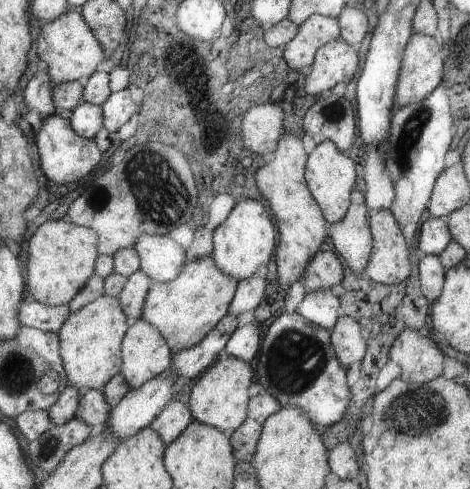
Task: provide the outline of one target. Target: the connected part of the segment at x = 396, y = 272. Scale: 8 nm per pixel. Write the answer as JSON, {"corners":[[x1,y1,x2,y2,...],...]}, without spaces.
{"corners":[[389,210,369,212,373,250,365,270,365,278,383,286,397,286,411,278,407,240]]}

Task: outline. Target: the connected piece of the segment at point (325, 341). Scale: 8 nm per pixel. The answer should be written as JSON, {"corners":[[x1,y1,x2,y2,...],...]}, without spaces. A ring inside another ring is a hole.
{"corners":[[283,310,267,326,265,336,261,338,255,366,257,384,261,384,267,394,277,398,283,408,301,408,313,426,331,426,343,418,349,402,343,368,349,368,353,362,363,362,363,358,365,336,353,318,339,314,335,326,327,332,307,322,301,314,287,314],[339,364,343,364,343,368]]}

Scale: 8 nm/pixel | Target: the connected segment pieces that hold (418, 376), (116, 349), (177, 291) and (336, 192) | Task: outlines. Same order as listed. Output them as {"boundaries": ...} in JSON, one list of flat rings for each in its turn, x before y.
{"boundaries":[[[403,330,389,350,389,360,399,366,401,380,423,386,443,374,443,354,447,350,439,350,429,338,417,336,413,330]],[[101,296,97,302,85,306,79,312,71,312,71,316,67,318,65,326,61,328,59,336,61,336,61,354,63,354,63,362,67,366,67,374,71,380,71,386,79,388,81,394,85,394,87,390,105,390,105,386,123,370,123,342,127,338,131,330,131,320,123,308,121,298,111,298,111,296]],[[207,228,195,230,195,240,191,248,187,250,187,264,183,268,183,274,167,284,153,284,147,304,143,310,143,318,151,322,157,330,163,332,163,338,171,344,171,348,177,350,189,350,199,346,211,330,219,326,219,320,227,316,229,306,233,302,237,280,231,280,219,270,219,264,213,258,213,232]],[[325,140,311,150,311,154,307,156,307,188,315,198,315,204,319,204,319,208,323,210,323,218,331,226,347,218,347,210,351,208,353,184,355,184,353,162,347,156,343,156,339,148,335,148,335,144]]]}

